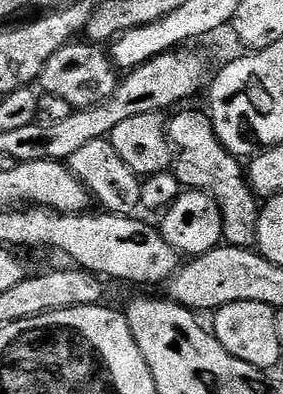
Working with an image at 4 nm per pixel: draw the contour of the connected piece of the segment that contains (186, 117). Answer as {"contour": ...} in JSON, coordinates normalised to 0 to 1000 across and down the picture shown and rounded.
{"contour":[[[650,274],[622,284],[590,312],[590,350],[611,391],[611,437],[650,482],[703,480],[742,490],[781,536],[788,612],[855,632],[901,622],[915,563],[919,503],[887,480],[848,401],[827,398],[767,353],[742,294],[703,277]]]}

